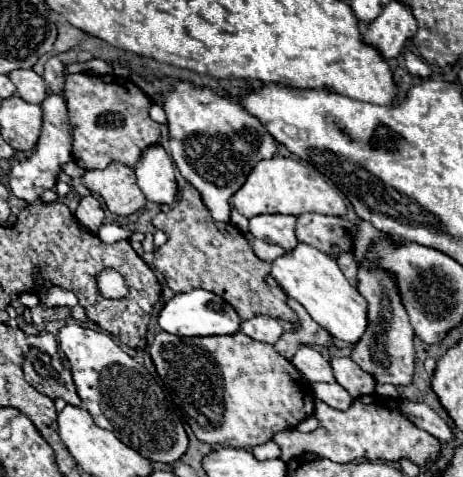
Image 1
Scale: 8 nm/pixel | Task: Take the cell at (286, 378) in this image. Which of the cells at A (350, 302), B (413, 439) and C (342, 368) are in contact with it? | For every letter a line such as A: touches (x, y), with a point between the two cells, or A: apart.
A: apart
B: touches (282, 430)
C: apart

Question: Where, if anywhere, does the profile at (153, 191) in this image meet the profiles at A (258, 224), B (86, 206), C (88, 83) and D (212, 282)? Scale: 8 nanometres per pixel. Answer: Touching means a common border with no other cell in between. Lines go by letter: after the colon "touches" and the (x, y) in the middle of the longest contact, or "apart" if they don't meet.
A: apart
B: apart
C: touches (142, 153)
D: touches (173, 202)

